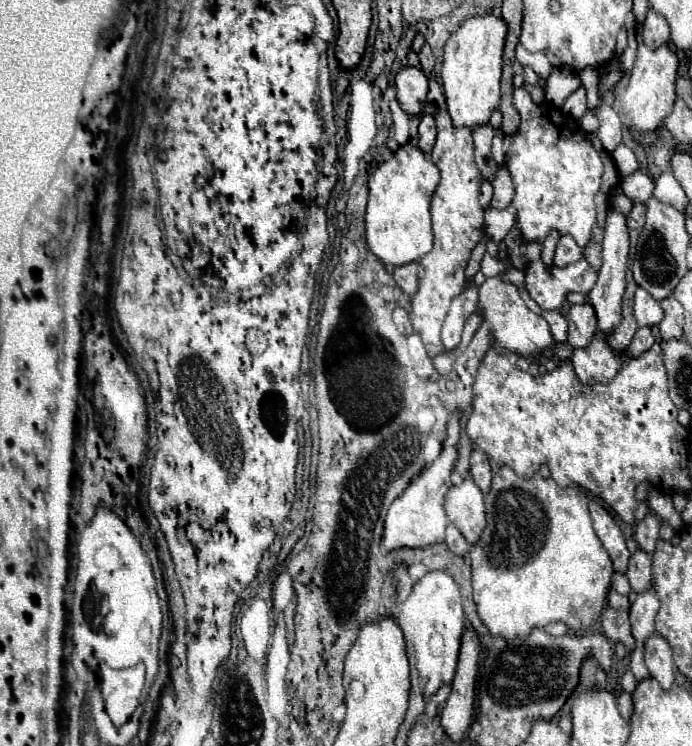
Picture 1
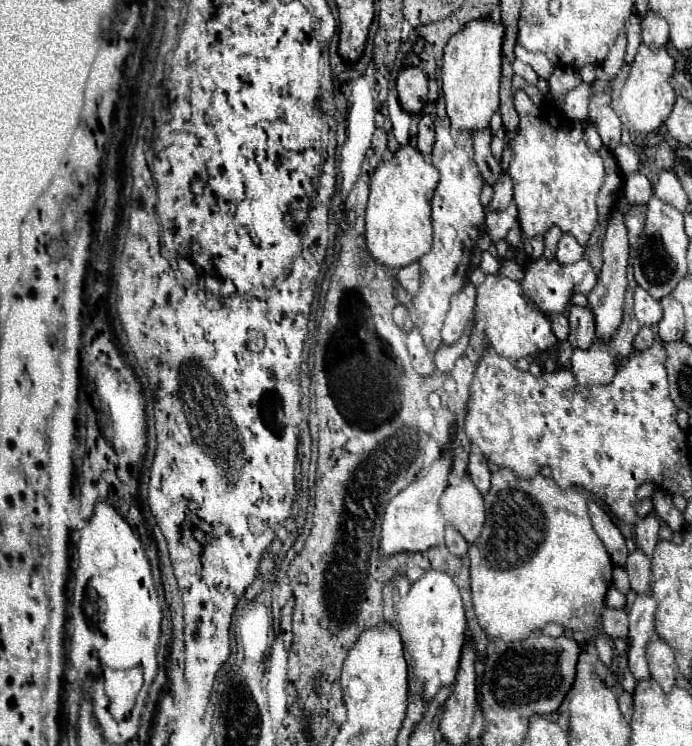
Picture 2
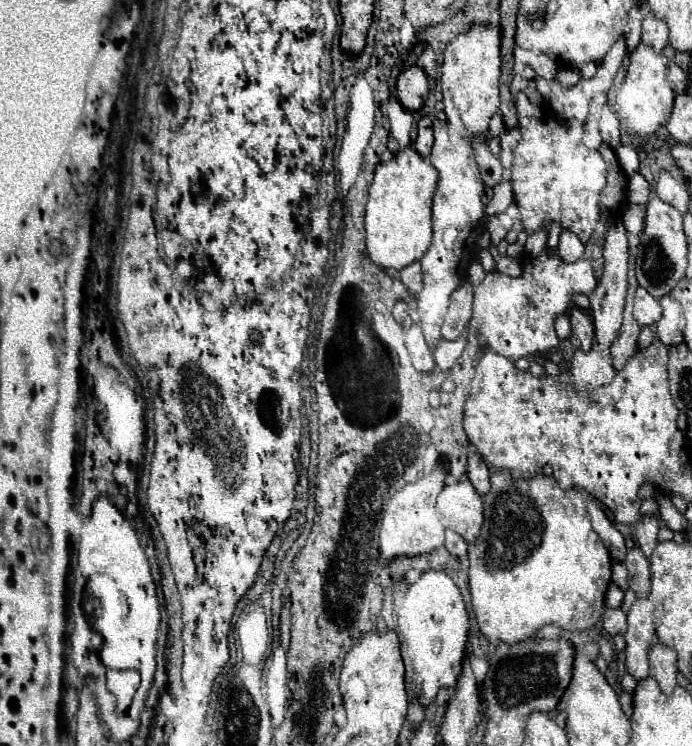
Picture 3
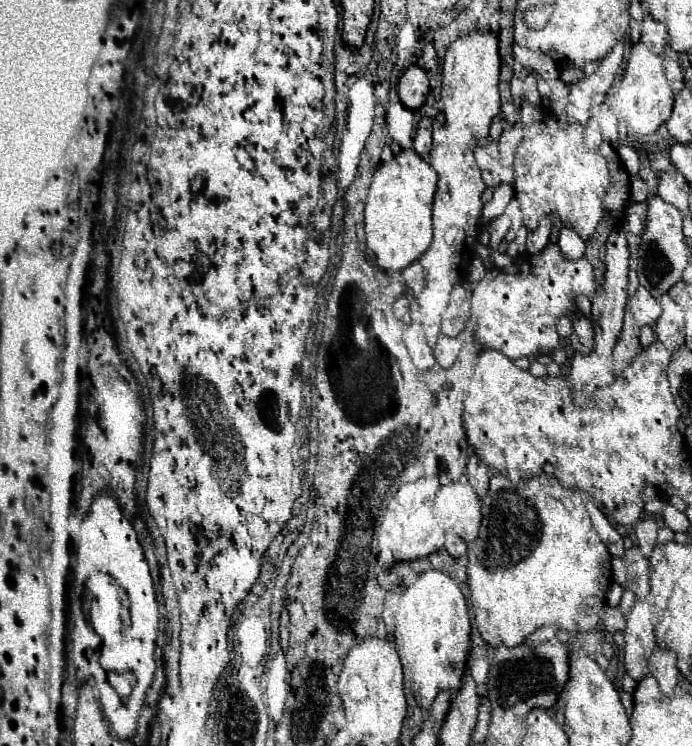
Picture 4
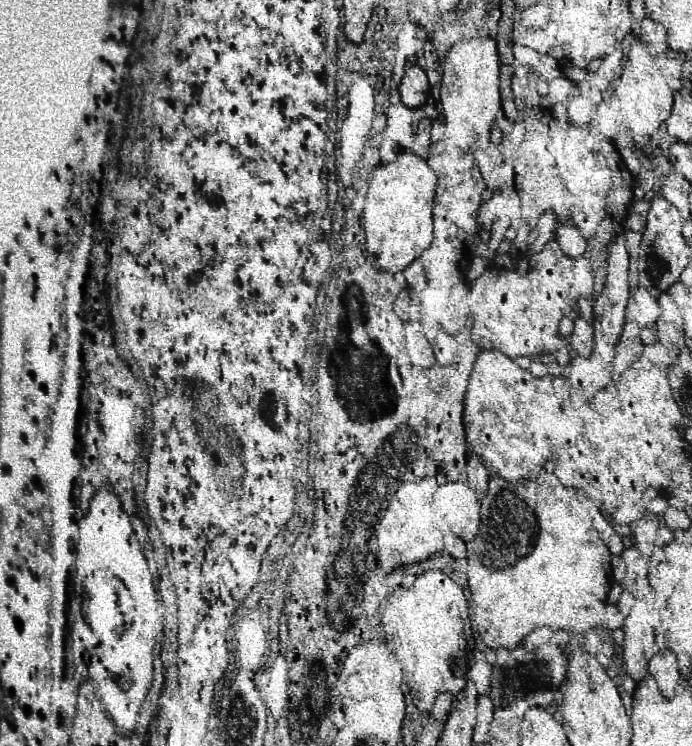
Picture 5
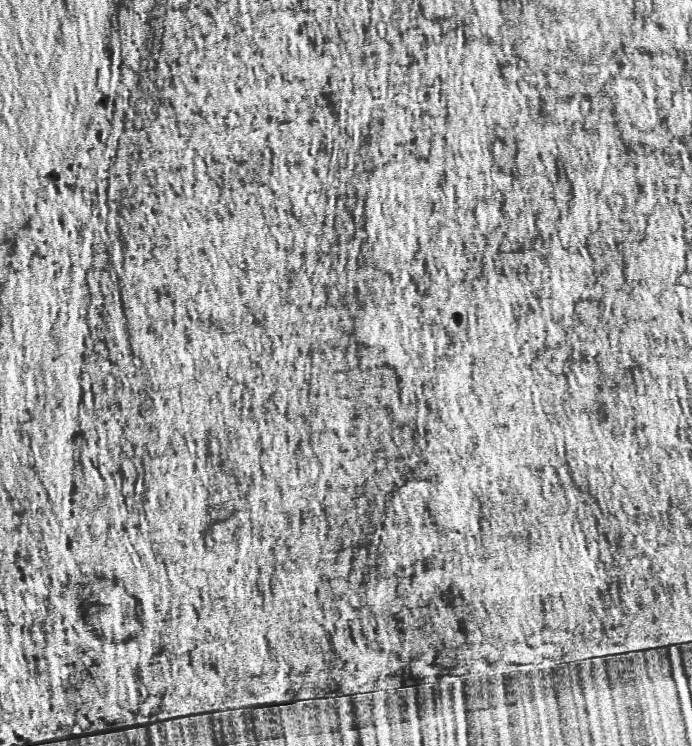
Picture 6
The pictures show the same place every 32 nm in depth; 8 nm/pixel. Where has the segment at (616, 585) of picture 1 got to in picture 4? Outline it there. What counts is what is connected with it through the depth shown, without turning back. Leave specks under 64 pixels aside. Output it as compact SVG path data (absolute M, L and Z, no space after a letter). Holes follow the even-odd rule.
M614 558L612 560L612 580L622 584L624 586L624 580L628 578L628 570L626 570L626 564L622 558Z

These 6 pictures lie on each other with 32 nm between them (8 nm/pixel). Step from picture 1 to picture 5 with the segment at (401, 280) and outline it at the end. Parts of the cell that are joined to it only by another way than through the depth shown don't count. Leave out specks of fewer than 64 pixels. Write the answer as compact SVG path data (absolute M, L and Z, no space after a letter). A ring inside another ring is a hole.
M414 260L412 264L408 264L404 270L404 276L406 276L406 284L410 290L420 292L426 288L426 276L424 276L424 268L422 268L420 260Z

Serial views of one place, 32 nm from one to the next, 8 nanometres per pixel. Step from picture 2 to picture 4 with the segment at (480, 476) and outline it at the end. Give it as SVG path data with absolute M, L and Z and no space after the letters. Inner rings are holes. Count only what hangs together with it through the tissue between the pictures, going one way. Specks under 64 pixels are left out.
M472 452L470 460L468 460L468 480L472 484L472 488L480 494L480 496L486 496L488 492L488 480L490 480L490 470L488 470L488 464L484 464L484 460L480 460L480 456L476 456L476 452Z

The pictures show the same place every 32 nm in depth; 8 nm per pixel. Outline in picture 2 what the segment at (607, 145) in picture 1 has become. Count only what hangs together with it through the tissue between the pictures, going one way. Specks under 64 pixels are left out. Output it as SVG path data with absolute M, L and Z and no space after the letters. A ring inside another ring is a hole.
M610 106L602 108L596 128L598 128L600 138L608 150L614 150L620 144L620 118L616 116L616 112Z

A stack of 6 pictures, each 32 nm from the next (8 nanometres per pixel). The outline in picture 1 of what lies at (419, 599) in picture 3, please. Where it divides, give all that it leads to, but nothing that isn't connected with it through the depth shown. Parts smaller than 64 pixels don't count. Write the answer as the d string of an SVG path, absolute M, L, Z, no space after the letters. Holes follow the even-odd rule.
M428 572L424 578L420 578L414 584L408 600L402 604L398 622L404 628L406 640L416 648L416 668L424 680L426 696L430 696L442 684L450 684L456 672L462 632L466 628L460 590L452 576L446 572Z

